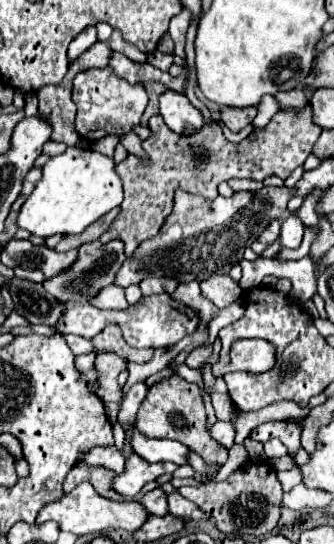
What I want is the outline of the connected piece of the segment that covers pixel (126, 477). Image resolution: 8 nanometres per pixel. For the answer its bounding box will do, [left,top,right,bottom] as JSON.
[112,454,178,498]

